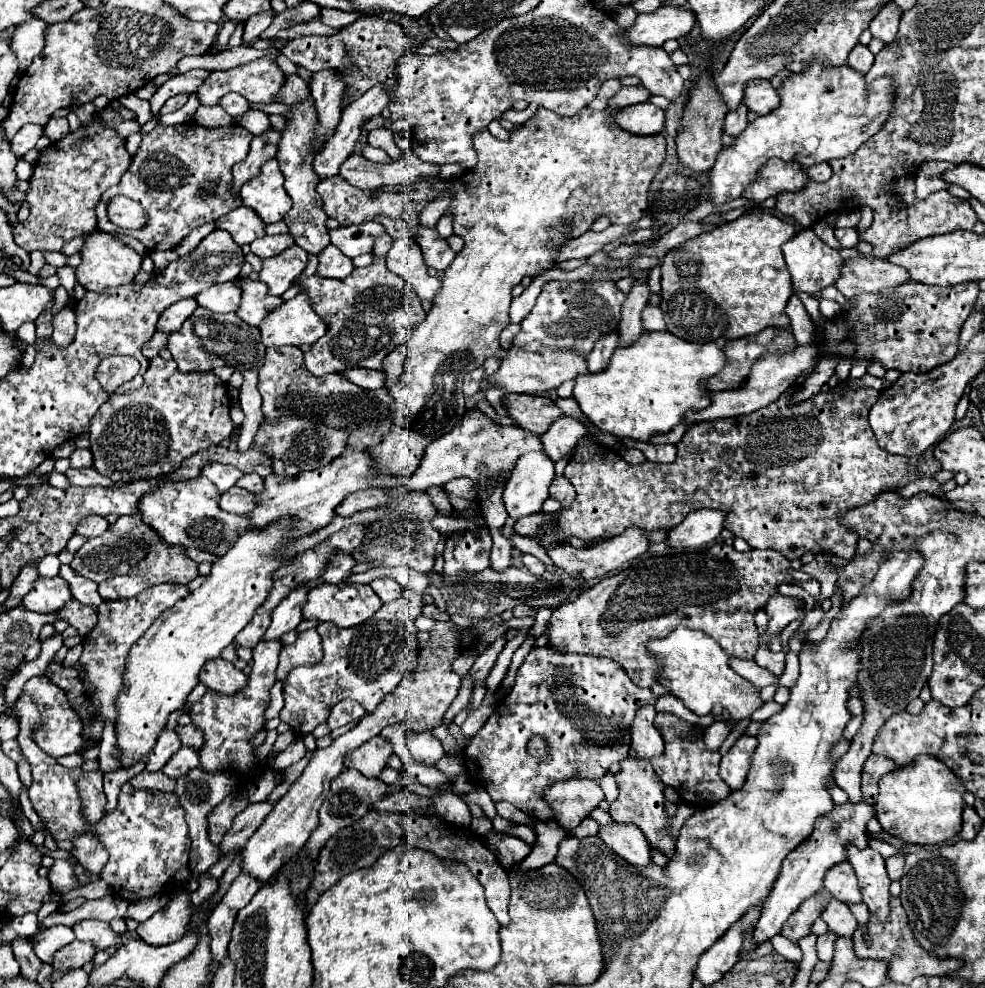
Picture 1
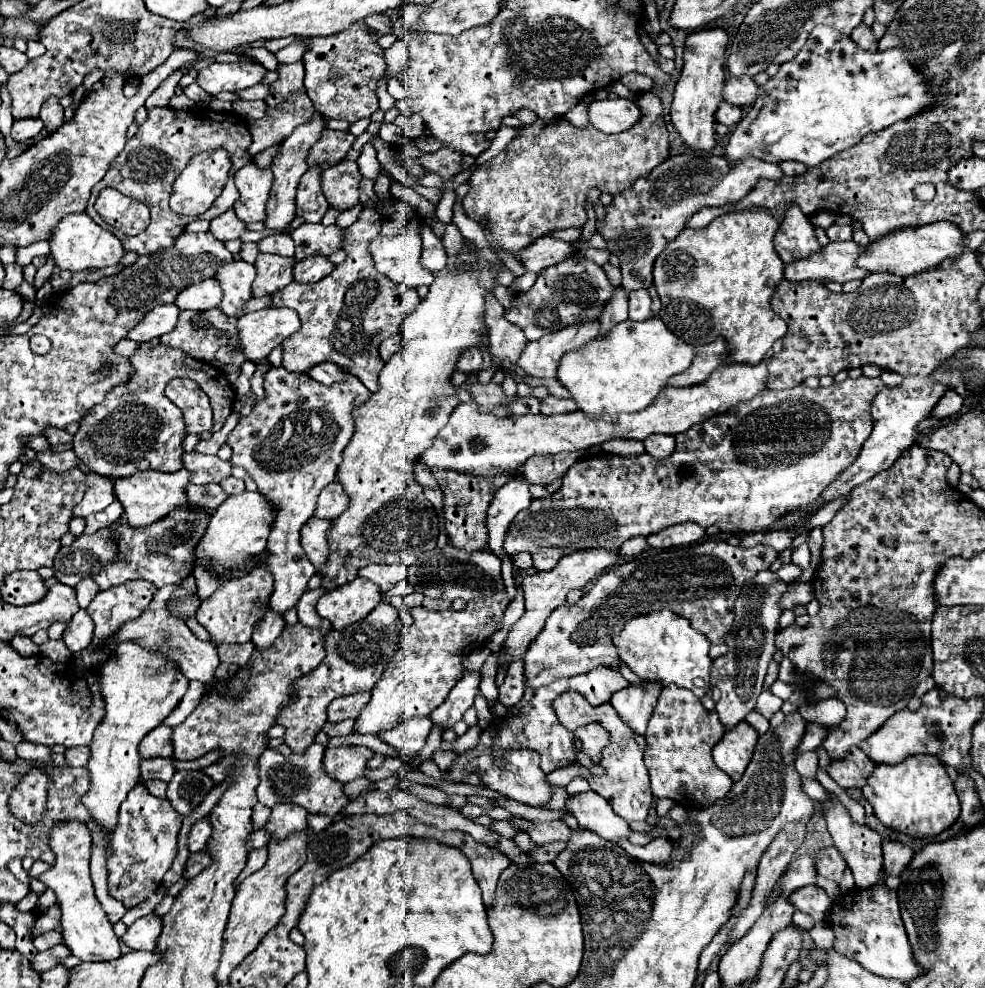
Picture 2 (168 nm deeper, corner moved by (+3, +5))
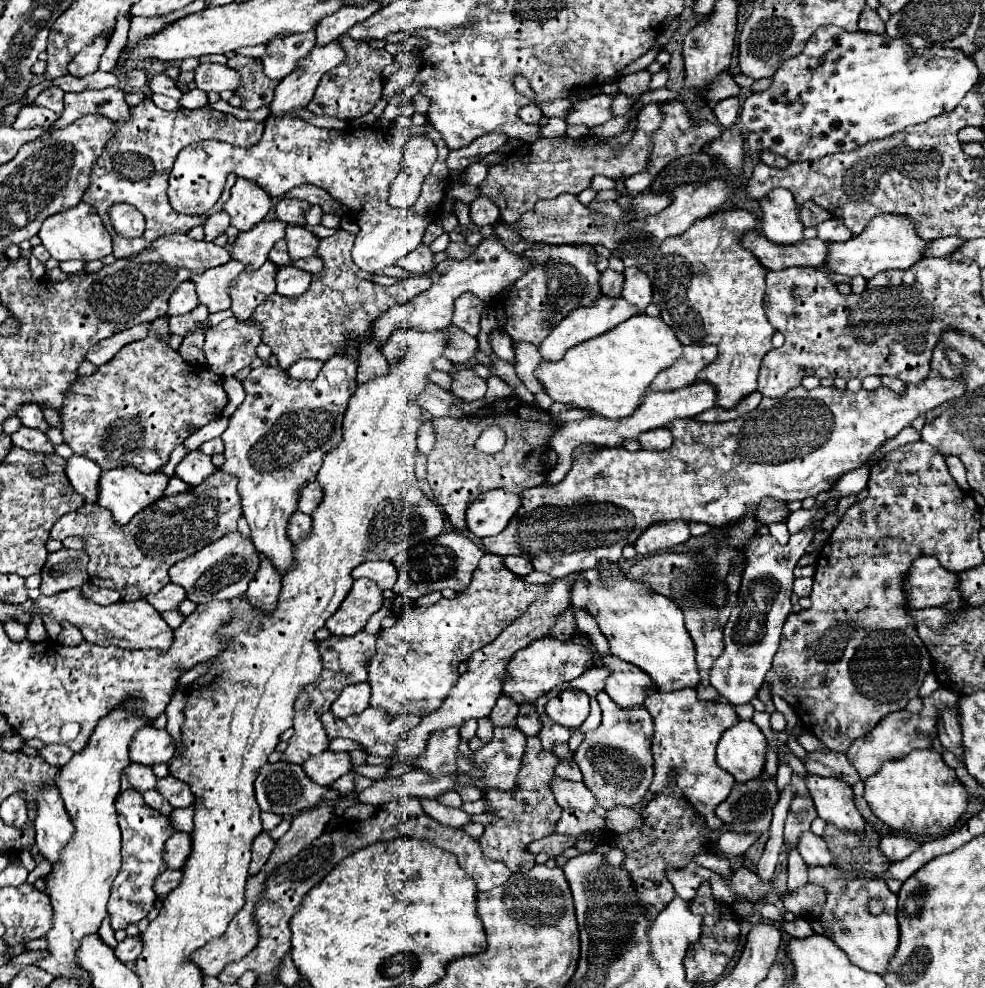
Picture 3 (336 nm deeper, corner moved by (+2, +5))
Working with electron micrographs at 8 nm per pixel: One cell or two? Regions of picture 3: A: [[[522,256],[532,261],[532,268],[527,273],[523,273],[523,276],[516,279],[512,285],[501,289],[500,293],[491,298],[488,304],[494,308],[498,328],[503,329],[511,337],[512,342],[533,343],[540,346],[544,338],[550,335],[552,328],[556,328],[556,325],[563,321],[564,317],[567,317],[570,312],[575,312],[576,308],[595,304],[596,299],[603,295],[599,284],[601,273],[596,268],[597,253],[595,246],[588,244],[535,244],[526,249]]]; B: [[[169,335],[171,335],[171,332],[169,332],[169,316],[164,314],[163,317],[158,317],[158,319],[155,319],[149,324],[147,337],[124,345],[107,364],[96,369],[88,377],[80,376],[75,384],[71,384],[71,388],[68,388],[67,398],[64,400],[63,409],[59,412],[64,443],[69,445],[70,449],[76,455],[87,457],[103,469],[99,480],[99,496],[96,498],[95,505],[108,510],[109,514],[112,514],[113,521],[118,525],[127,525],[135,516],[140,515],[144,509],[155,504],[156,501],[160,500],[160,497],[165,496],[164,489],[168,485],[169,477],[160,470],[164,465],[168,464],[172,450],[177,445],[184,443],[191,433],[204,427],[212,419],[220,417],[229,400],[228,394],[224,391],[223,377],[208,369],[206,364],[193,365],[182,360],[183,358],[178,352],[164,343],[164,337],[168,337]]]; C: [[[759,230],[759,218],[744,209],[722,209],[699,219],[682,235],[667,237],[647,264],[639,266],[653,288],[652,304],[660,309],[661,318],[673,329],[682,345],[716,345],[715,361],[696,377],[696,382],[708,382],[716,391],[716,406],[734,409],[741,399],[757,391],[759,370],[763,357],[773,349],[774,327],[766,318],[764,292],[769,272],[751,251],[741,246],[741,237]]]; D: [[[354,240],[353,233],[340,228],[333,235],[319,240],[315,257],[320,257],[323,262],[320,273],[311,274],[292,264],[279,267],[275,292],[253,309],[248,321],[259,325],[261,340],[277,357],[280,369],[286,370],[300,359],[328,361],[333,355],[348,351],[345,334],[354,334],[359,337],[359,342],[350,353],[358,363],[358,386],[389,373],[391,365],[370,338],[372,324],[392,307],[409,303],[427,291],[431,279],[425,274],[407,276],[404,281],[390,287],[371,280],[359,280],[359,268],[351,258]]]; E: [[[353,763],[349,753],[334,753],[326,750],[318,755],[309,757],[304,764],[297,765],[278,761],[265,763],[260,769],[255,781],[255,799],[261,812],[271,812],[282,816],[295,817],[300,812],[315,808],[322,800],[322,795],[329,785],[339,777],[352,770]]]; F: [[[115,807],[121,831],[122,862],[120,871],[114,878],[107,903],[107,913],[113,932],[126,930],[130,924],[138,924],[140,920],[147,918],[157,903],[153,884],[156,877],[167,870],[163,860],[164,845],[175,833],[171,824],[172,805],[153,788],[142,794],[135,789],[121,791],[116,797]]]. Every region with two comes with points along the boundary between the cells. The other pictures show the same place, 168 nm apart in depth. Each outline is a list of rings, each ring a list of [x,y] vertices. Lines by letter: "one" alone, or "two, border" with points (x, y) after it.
A: one
B: two, border (103, 470), (130, 465), (142, 472), (159, 471)
C: one
D: two, border (313, 274), (307, 289), (297, 296), (282, 296), (275, 292)
E: two, border (301, 765), (300, 767), (313, 782), (327, 787)
F: two, border (141, 794), (146, 804), (158, 812), (170, 816)

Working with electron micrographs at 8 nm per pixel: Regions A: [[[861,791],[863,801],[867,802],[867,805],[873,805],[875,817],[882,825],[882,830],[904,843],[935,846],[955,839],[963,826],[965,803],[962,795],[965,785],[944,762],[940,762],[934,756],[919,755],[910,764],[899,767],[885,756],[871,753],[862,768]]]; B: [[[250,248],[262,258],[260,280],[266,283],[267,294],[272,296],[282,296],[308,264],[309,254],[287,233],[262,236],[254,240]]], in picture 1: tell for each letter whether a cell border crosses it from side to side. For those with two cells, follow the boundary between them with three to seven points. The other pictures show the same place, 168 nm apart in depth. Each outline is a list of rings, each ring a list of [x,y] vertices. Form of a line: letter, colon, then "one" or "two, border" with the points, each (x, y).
A: two, border (899, 767), (886, 773), (877, 782), (878, 793), (874, 805)
B: two, border (294, 244), (272, 257), (267, 257), (263, 261)

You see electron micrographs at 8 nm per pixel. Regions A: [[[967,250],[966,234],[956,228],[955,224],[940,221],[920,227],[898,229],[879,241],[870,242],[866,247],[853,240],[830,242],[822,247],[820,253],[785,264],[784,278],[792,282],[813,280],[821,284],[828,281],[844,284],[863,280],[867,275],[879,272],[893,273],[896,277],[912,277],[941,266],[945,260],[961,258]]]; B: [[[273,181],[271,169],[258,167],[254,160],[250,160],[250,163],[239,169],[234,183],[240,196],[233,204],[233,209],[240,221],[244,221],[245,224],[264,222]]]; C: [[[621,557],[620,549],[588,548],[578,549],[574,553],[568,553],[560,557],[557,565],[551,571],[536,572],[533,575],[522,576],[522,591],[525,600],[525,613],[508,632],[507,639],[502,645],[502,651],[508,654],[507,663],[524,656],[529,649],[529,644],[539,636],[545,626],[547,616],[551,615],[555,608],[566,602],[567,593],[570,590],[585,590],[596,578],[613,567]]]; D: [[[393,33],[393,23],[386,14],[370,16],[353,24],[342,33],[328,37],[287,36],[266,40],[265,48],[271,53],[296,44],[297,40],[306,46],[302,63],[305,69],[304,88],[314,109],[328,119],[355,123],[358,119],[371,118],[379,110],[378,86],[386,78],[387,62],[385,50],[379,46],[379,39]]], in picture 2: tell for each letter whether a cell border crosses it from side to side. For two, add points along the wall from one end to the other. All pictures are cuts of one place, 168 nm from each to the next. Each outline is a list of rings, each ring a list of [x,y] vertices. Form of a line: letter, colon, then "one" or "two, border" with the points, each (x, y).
A: two, border (866, 247), (855, 262), (870, 273)
B: one
C: one
D: one

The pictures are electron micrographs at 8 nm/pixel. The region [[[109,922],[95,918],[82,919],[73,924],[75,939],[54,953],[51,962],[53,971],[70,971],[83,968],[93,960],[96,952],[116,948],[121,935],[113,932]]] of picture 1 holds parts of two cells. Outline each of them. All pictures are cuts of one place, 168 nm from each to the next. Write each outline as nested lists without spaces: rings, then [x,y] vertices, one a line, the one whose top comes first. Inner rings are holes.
[[[87,918],[75,922],[71,928],[76,940],[91,943],[97,952],[100,952],[116,948],[121,939],[121,935],[113,932],[108,923],[95,918]]]
[[[74,939],[70,944],[66,944],[54,953],[51,962],[53,971],[62,970],[65,972],[75,968],[83,968],[86,963],[93,960],[96,952],[97,950],[91,943]]]

